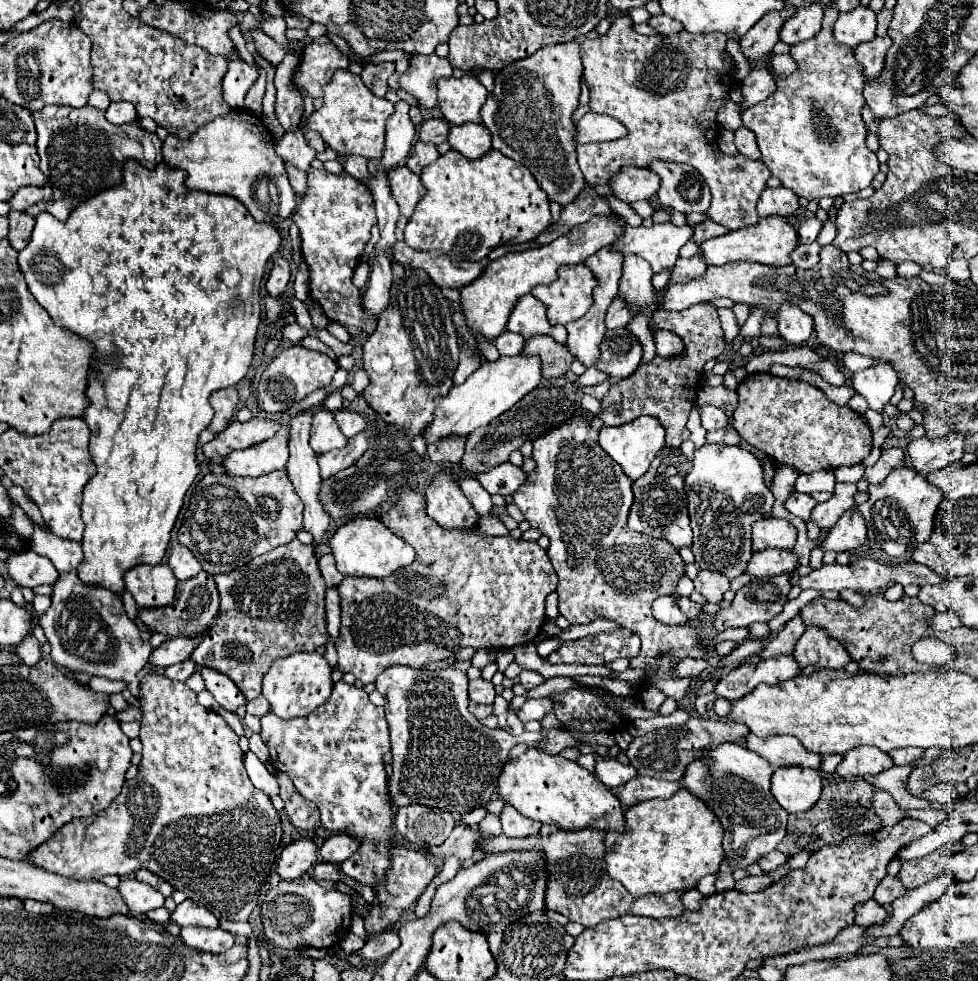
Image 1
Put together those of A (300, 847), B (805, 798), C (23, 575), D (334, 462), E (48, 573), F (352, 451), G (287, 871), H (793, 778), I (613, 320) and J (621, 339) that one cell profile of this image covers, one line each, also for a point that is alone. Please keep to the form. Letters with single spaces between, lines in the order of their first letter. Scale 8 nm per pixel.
A G
B H
C E
D F
I
J

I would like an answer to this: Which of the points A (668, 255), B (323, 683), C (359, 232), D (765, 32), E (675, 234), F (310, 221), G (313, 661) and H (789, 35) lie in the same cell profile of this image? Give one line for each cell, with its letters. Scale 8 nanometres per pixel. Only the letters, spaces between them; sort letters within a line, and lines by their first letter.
A E
B G
C F
D
H

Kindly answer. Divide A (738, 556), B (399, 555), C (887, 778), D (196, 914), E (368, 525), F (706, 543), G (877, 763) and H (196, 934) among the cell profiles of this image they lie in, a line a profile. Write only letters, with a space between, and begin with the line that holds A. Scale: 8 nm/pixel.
A F
B E
C
D
G
H

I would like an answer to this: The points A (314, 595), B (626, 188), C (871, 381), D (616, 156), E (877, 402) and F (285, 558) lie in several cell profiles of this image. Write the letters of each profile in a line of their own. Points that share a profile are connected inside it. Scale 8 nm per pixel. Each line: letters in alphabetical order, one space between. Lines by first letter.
A F
B
C E
D

